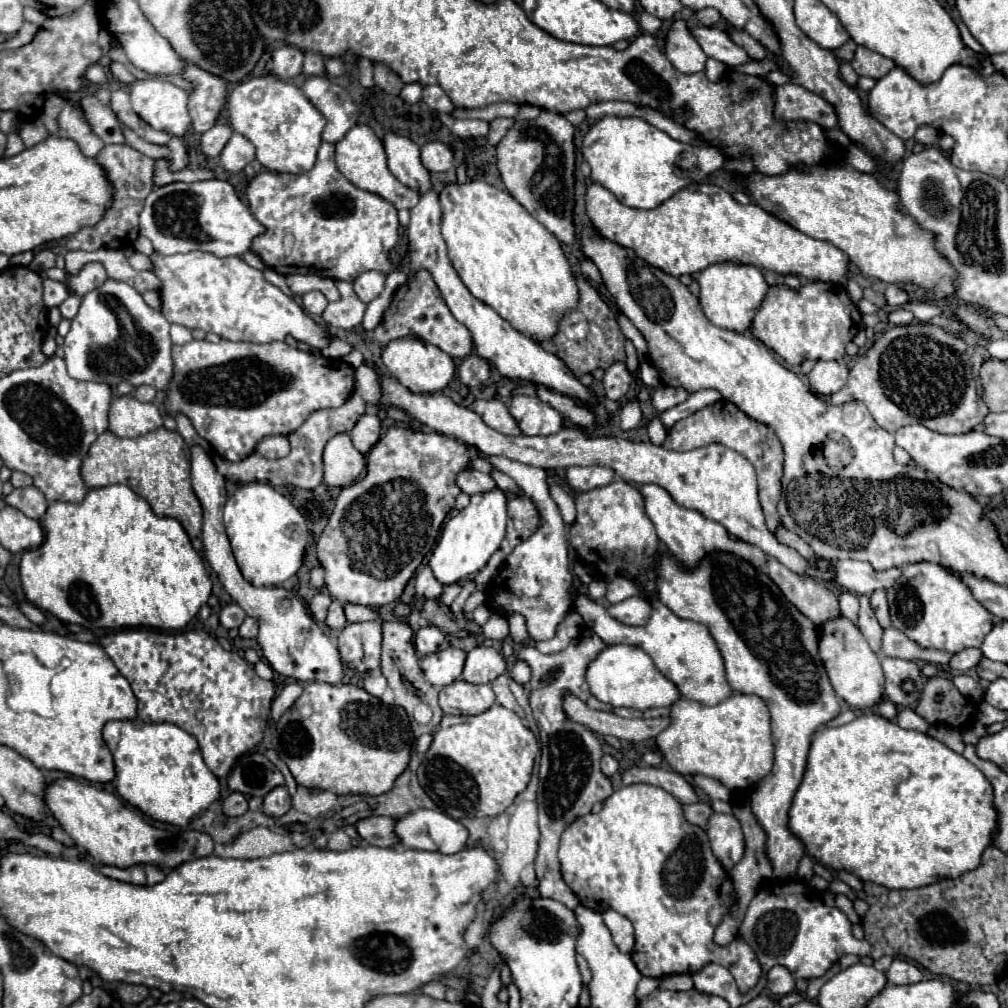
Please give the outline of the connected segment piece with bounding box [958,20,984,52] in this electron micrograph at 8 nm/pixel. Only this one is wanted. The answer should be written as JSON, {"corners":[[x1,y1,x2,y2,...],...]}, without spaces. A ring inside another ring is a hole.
{"corners":[[958,20,958,28,960,28,960,34,962,34,962,40,964,40,964,44,968,46,968,48,972,48,974,52,984,52,984,48,974,40,974,36,968,32,968,28]]}

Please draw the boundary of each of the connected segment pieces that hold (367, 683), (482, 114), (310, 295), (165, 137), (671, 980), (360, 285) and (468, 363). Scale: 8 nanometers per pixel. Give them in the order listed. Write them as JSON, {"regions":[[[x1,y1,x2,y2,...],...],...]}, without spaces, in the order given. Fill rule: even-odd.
{"regions":[[[370,674,364,678,364,690,372,696,382,696,386,690,386,678,382,674]],[[498,102,498,104,490,104,486,108,480,110,466,110,466,108,456,108,452,112,454,118,480,118,486,122,492,122,494,118,516,118,520,112,518,104,512,102]],[[306,292,302,296,302,308,310,314,310,316,320,316,324,312,324,308,328,306,328,300,324,298,322,292]],[[114,90,112,96,110,96,110,106,112,110,116,112,118,120,128,126,130,130,134,130,140,138,144,138,146,142,152,142,152,144,166,144,170,140,170,134,166,132,158,132,154,128,150,128,146,122,142,122,138,118,138,114,134,114,132,106,130,106,130,94,126,90]],[[668,974,660,982,662,990,692,990,692,978,688,974]],[[364,272,354,280,354,292,364,304,368,304,382,292,384,280,386,276,382,276,382,272]],[[468,354,462,362,458,362,458,378,462,384,470,388,484,384,488,376,490,376,490,364,476,354]]]}

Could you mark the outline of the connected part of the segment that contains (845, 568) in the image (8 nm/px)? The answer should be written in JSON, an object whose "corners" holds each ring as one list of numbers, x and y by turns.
{"corners":[[830,560,830,562,836,568,834,580,842,588,854,594,864,594,864,596,870,596,878,588,888,590,902,574,900,568,878,572,868,562,858,562,858,560]]}

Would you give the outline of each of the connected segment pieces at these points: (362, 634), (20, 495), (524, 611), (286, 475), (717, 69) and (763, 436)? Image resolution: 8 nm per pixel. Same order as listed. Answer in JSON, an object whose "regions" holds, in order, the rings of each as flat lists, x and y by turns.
{"regions":[[[378,620,346,624,338,634,342,660,360,674,380,668,380,642,382,624]],[[36,486,16,488,16,490,12,490,12,494,4,496,4,502,8,506,18,508,20,512,24,512,28,518,34,518,34,520,40,520,48,508,46,496]],[[486,456,486,460,498,468,500,472,508,474,526,496,530,496,538,512,542,516,540,530,518,544,512,554,508,556,504,568,498,572,488,582,488,596,490,600,486,606,490,610,498,610,504,616,510,614,522,614,526,618,526,628,528,634,534,642,540,640,550,640,556,636,556,630,560,622,566,618,566,614,574,608,576,600,576,586,574,586,574,574,570,570,570,562,566,556,566,526,564,520,558,512,558,506,548,494,548,484,546,484,546,470,536,468,536,466,526,466,522,462,504,458,504,456]],[[354,392,340,408,334,408,334,410,318,410,314,412,298,430,294,430,292,434,288,434,288,440,290,440,290,454,284,456,284,458,278,458,278,460,266,460,262,458,258,452,252,452,248,458,244,460,238,460,238,462,230,462,218,454,212,456,218,472,232,480,232,482,240,482,240,484,246,484,246,482,254,482,254,480,262,480,262,482,268,482,272,486,298,486,298,488,316,488,320,482,322,482,322,476,324,476,324,470,322,470,322,450,326,446,326,442,336,436,336,434,342,434,342,432,350,432,354,428,354,424,360,420,360,416,364,414,364,400,360,398,358,392]],[[712,58,706,62,706,76,710,82,718,82,724,76,724,72,726,72,726,66,722,62,712,60]],[[720,400,716,404,710,404,698,412,694,412,692,416,676,422,670,430,668,436,664,440,664,448,668,450,678,450,678,452,686,452,686,450,694,450,700,446,708,446,712,442,724,444,732,450,736,450,738,454,742,454,754,468,758,474,758,492,760,492,760,504,764,508,764,516,766,516,766,526,770,532,774,532,780,526,780,518,776,512,776,504,780,498,780,478,782,478,782,444,776,436,776,432,762,424,756,422,752,418,748,418,746,414,742,414,742,410,738,410,738,406,734,406,732,402]]]}

